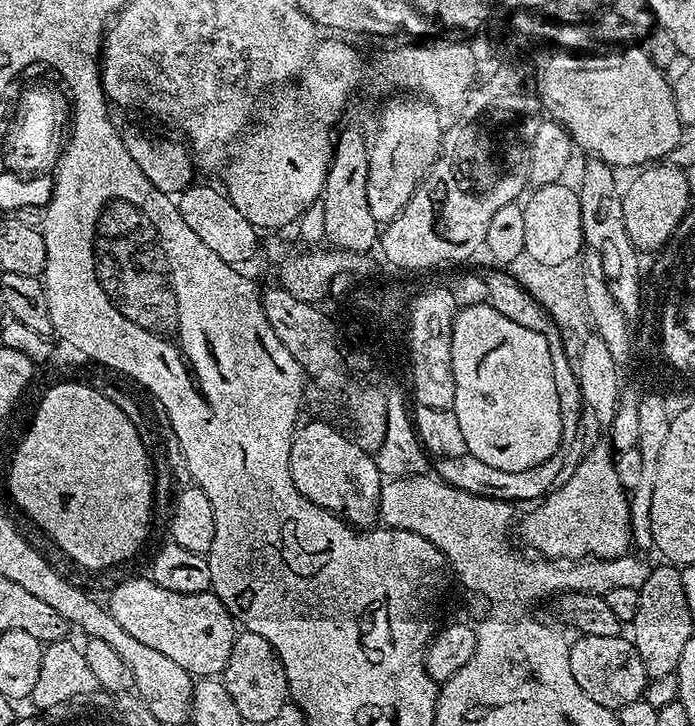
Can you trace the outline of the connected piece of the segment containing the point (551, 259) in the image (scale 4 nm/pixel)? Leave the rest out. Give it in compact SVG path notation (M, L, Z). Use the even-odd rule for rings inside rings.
M561 182L547 184L541 188L533 187L527 193L522 207L524 209L522 219L526 230L524 247L526 254L530 254L535 261L543 264L560 264L581 255L580 248L585 247L582 234L582 210L579 191L573 185L571 188L568 182Z

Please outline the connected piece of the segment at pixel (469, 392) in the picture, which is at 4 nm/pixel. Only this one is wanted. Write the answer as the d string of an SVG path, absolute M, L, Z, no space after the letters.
M487 303L461 307L456 313L456 320L452 324L452 373L454 374L454 402L451 409L455 412L462 438L466 438L468 454L481 459L487 466L496 470L524 471L530 467L538 467L551 456L557 455L562 448L562 417L558 406L558 390L554 378L554 366L550 362L550 346L546 346L544 334L533 330L526 330L523 326L503 317L498 310Z

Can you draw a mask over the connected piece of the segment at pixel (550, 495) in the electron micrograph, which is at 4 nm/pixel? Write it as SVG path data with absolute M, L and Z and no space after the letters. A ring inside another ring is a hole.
M604 442L592 444L591 447L584 452L580 464L574 470L573 474L571 474L569 480L562 485L553 487L552 489L539 501L539 503L535 505L535 507L533 507L537 507L533 512L526 513L520 520L520 540L526 547L533 548L533 550L536 551L533 553L535 553L537 557L551 560L553 562L579 562L589 558L593 560L616 560L619 556L629 555L630 549L633 547L632 527L630 526L630 496L622 486L622 482L618 480L618 470L614 463L614 452L611 452L611 450L604 445Z

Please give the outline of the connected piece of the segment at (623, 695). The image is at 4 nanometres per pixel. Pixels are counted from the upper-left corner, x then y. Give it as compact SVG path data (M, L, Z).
M621 634L610 638L577 635L569 643L570 671L574 674L574 682L589 698L594 698L598 706L606 706L619 710L641 699L648 686L649 678L642 666L642 658L638 658L638 650L632 645L627 635Z

